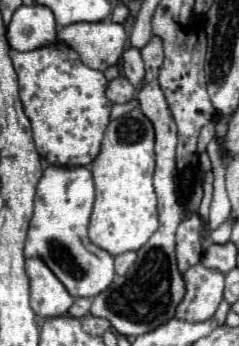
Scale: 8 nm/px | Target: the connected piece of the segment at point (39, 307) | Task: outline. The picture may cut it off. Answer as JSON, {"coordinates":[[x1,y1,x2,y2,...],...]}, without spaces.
{"coordinates":[[38,257,26,259,26,275,30,279,30,307,38,317,50,319,68,313,74,299]]}

